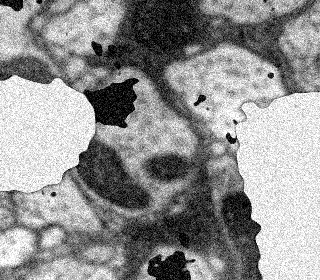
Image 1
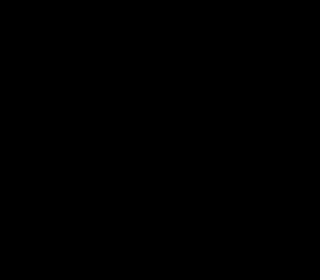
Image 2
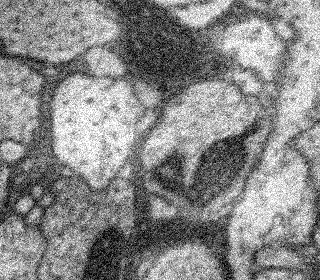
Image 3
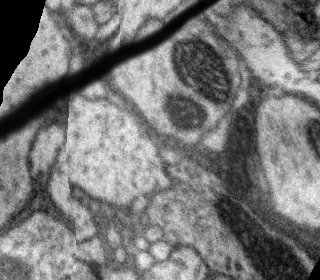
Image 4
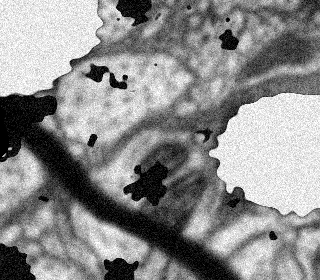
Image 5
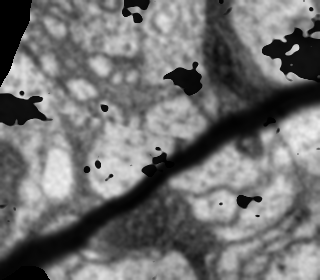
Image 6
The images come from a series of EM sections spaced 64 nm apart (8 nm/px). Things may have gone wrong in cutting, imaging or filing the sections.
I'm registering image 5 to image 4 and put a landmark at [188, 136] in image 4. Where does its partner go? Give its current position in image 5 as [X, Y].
[182, 131]

